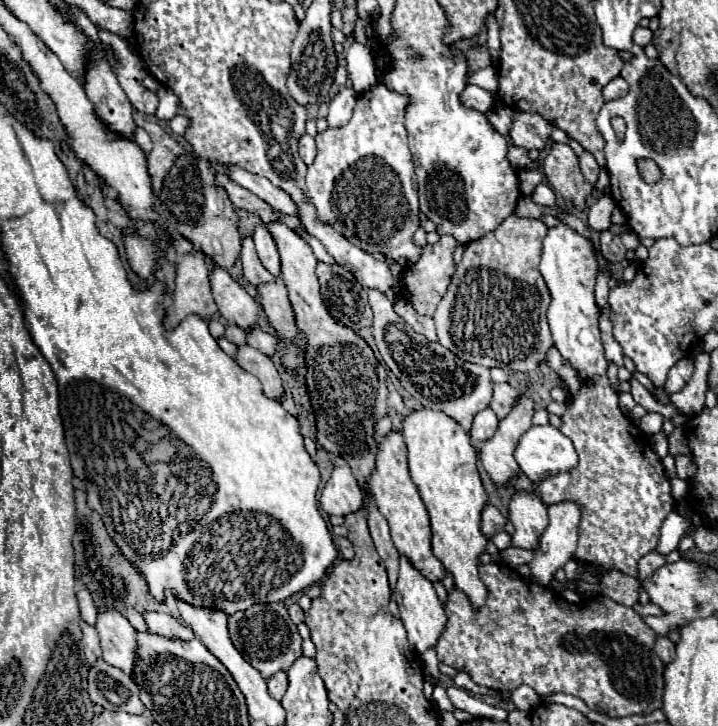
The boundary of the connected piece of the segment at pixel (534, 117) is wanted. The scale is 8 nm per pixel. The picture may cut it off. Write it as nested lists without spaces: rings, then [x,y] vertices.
[[[514,112],[514,122],[510,128],[510,140],[516,146],[524,146],[528,150],[538,148],[544,150],[550,142],[552,134],[552,124],[546,122],[540,114],[536,112]]]

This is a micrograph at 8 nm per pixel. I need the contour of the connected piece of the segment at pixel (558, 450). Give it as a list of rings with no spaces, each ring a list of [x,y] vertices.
[[[550,424],[532,426],[524,432],[514,456],[520,470],[534,484],[558,472],[568,472],[578,464],[572,440]]]

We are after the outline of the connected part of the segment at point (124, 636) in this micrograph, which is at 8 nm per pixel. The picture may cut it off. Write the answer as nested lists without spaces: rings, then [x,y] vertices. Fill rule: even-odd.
[[[116,610],[98,614],[96,630],[102,646],[102,660],[120,668],[132,678],[134,664],[138,662],[138,642],[132,624]]]

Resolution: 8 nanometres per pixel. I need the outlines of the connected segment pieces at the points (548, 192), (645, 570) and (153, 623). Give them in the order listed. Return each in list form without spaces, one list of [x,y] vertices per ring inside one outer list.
[[[540,184],[540,186],[534,190],[532,198],[534,198],[536,204],[542,204],[542,206],[554,206],[554,202],[556,202],[554,190],[552,190],[550,186],[546,186],[546,184]]]
[[[650,552],[650,554],[642,556],[642,560],[638,560],[638,576],[636,576],[638,582],[640,582],[640,586],[642,586],[642,580],[646,580],[648,576],[652,576],[654,570],[660,568],[664,562],[666,562],[664,556],[658,554],[658,552]]]
[[[146,612],[144,620],[148,624],[148,630],[152,634],[170,638],[170,640],[192,640],[194,632],[186,626],[182,626],[174,616],[164,612]]]

